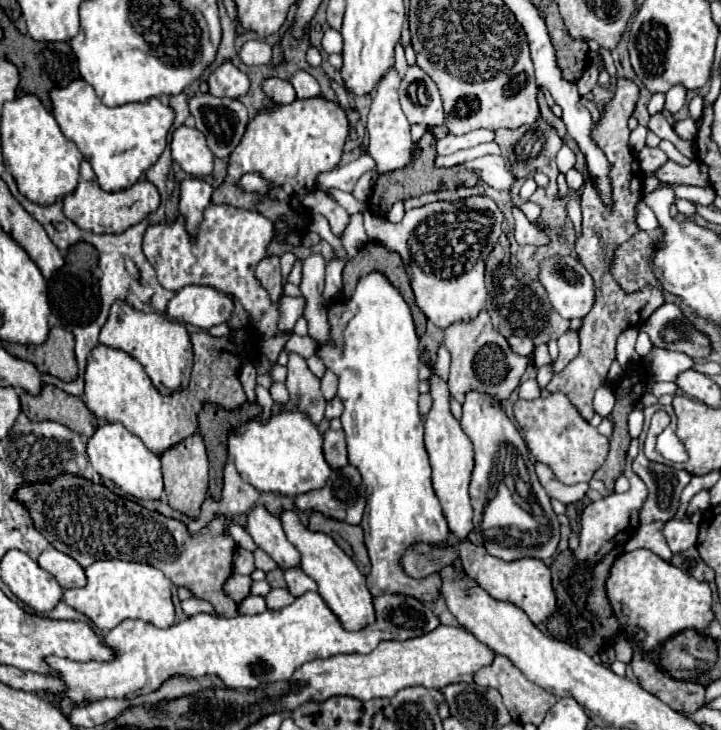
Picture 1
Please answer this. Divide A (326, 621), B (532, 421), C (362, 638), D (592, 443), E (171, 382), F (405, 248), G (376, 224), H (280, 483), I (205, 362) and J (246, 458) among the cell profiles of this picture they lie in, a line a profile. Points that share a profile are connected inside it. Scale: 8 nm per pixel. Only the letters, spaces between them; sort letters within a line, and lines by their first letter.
A C
B D
E
F G
H J
I

